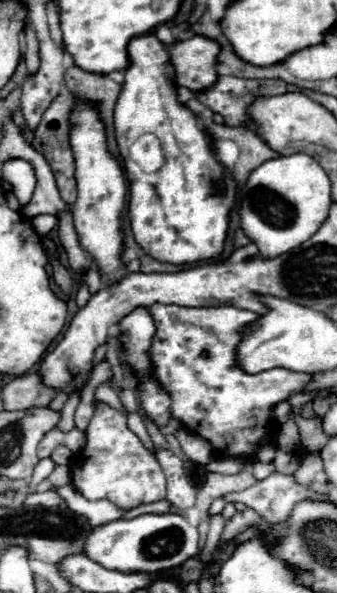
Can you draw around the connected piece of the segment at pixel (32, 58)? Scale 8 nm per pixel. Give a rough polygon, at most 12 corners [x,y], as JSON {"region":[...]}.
{"region":[[26,21],[24,63],[28,75],[38,73],[38,39]]}

